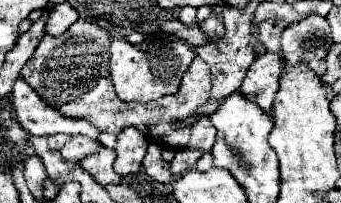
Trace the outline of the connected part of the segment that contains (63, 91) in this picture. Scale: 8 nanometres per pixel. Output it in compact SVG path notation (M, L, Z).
M78 18L62 36L44 36L20 74L48 106L56 108L66 118L86 118L100 132L118 134L128 126L136 126L150 142L156 142L160 146L164 144L164 148L174 150L202 148L202 152L210 152L214 146L216 128L208 118L198 120L194 128L186 128L182 124L180 130L172 122L194 112L198 104L206 104L206 100L210 98L210 68L206 68L206 62L202 62L198 56L194 58L194 64L182 78L182 88L178 90L178 94L164 96L160 100L146 104L142 102L128 104L118 100L114 92L106 60L108 48L110 48L108 32L98 24L88 22L86 18Z

